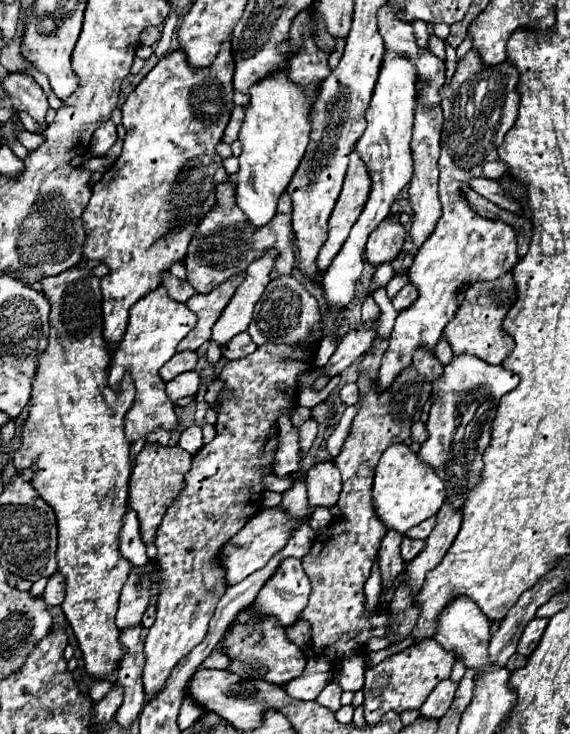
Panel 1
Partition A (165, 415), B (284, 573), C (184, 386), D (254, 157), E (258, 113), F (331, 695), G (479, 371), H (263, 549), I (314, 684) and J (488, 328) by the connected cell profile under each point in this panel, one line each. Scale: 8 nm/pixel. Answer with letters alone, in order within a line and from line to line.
A
B
C
D E
F
G
H
I
J

